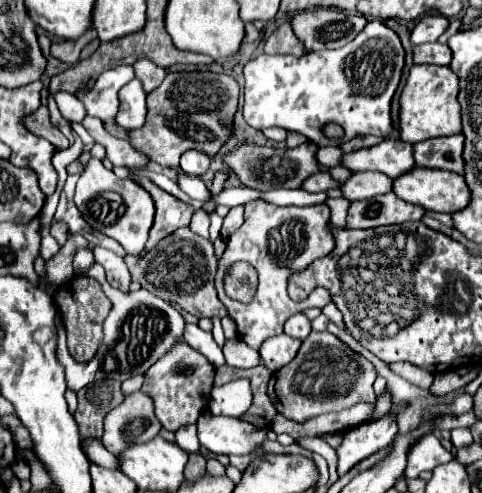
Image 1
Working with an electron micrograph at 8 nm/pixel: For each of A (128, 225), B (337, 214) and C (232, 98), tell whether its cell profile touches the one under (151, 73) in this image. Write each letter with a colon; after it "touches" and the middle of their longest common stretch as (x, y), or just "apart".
A: apart
B: apart
C: touches (158, 85)

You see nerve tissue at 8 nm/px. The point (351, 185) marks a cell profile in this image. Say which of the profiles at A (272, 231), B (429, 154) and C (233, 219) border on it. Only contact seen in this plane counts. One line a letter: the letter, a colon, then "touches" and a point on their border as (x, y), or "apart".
A: apart
B: apart
C: apart

